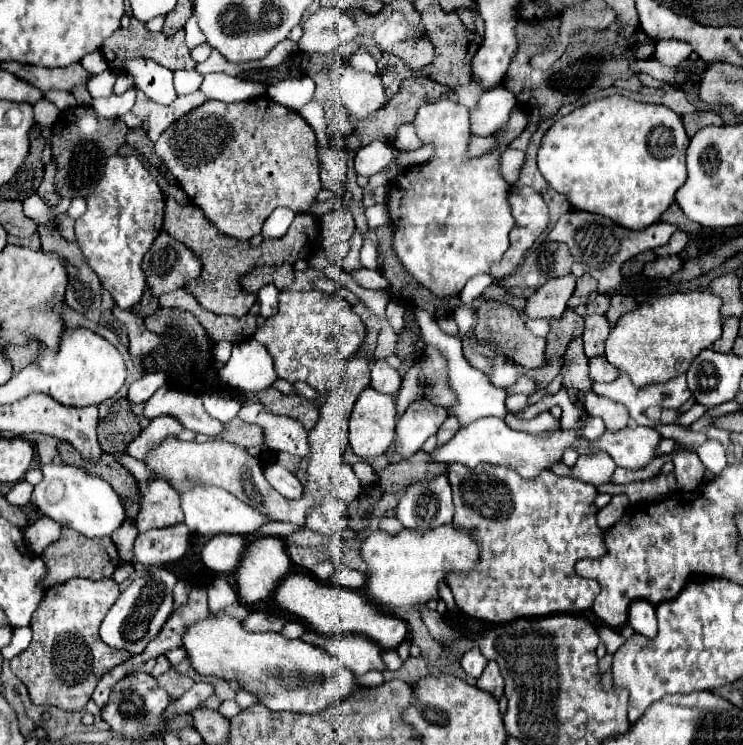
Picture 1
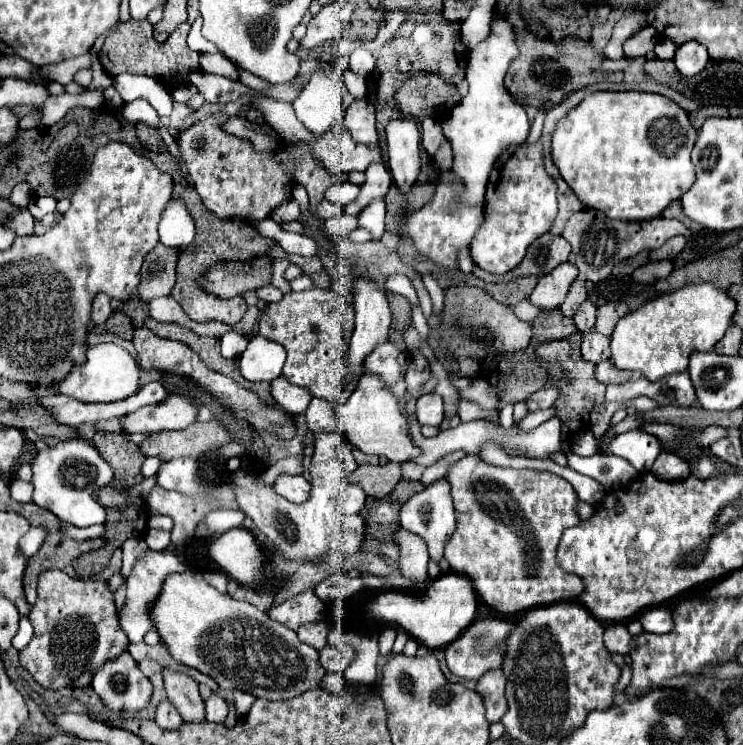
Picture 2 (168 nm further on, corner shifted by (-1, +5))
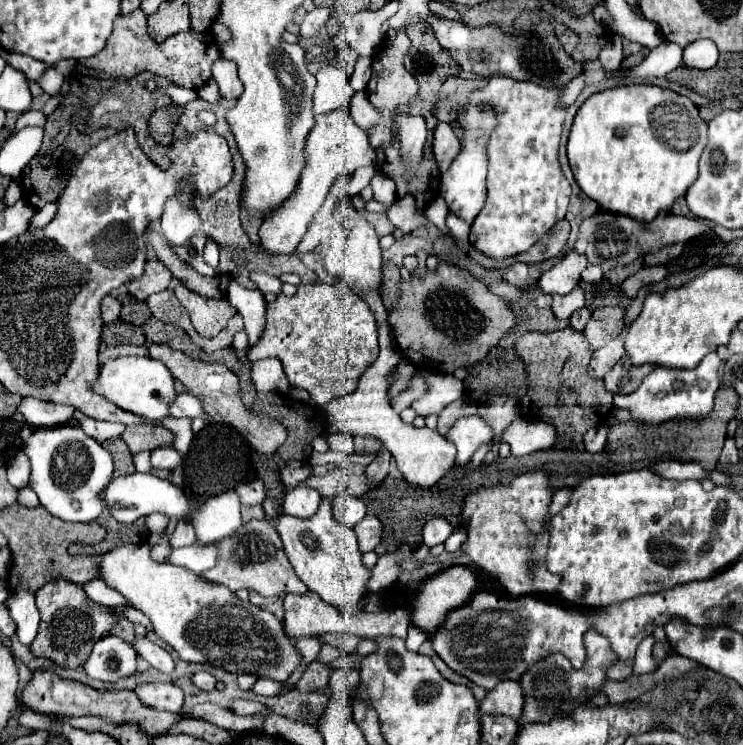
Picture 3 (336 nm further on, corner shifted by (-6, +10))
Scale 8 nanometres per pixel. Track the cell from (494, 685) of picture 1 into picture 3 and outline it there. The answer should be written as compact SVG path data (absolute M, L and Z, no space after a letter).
M502 680L494 686L492 692L486 692L480 712L490 716L510 716L516 718L522 712L522 688L516 680Z

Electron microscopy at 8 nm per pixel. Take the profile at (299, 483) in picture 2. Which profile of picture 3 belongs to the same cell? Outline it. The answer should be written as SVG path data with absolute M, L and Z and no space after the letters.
M296 486L292 490L286 490L282 510L292 516L312 516L318 510L320 504L320 494L308 486Z

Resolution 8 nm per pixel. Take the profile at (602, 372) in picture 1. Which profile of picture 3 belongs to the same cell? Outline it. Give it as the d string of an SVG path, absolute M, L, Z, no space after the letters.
M626 360L616 362L616 366L604 376L606 390L610 392L620 392L620 394L630 394L634 392L640 382L644 380L646 374L650 374L654 366L652 364L642 364L642 366L632 366Z

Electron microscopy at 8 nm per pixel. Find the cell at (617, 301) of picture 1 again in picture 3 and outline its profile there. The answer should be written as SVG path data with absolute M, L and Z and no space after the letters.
M604 306L592 312L592 318L588 326L584 328L584 334L590 342L592 350L598 350L612 338L620 336L624 330L624 308L620 306Z

